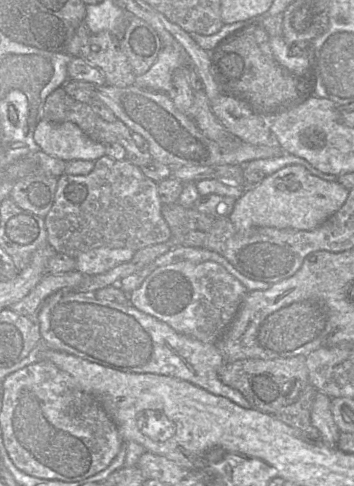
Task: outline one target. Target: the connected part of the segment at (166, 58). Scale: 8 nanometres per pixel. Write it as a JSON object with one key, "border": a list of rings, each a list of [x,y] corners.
{"border":[[[163,46],[151,68],[136,77],[135,85],[146,90],[167,94],[172,87],[174,71],[186,65],[184,52],[179,52],[171,46]]]}

